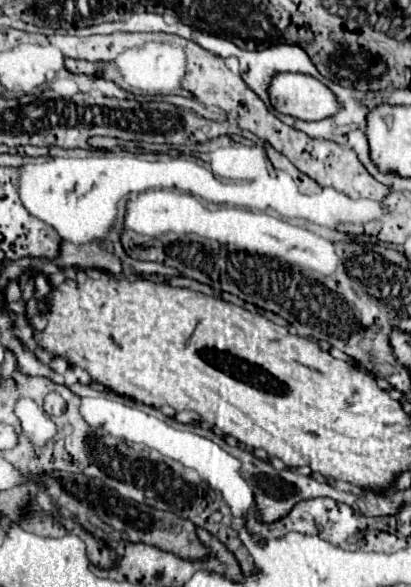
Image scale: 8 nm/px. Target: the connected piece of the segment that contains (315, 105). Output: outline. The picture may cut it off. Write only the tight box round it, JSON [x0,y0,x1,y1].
[270,73,340,121]

